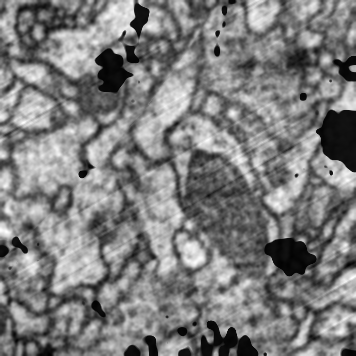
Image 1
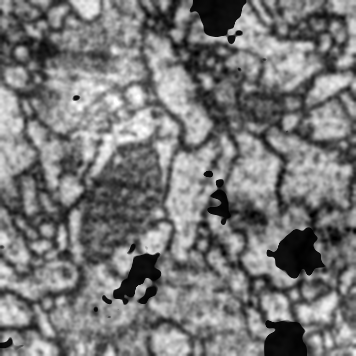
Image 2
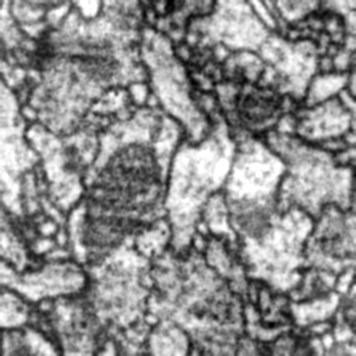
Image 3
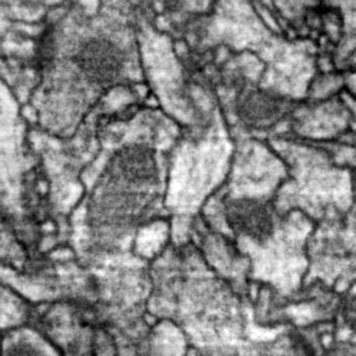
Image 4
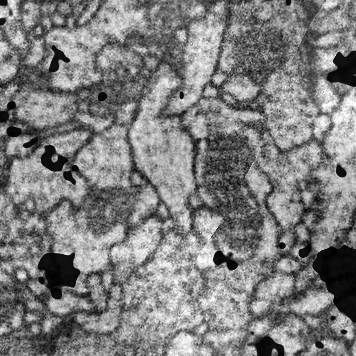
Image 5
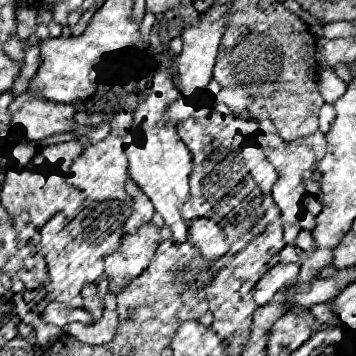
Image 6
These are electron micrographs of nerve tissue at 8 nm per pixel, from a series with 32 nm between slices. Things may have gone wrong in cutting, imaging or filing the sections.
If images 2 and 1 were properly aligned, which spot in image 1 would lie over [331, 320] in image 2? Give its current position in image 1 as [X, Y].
[16, 331]

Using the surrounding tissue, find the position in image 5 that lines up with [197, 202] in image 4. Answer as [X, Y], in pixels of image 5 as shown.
[163, 191]

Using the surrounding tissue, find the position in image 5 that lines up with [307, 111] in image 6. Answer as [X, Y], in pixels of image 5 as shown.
[302, 122]

